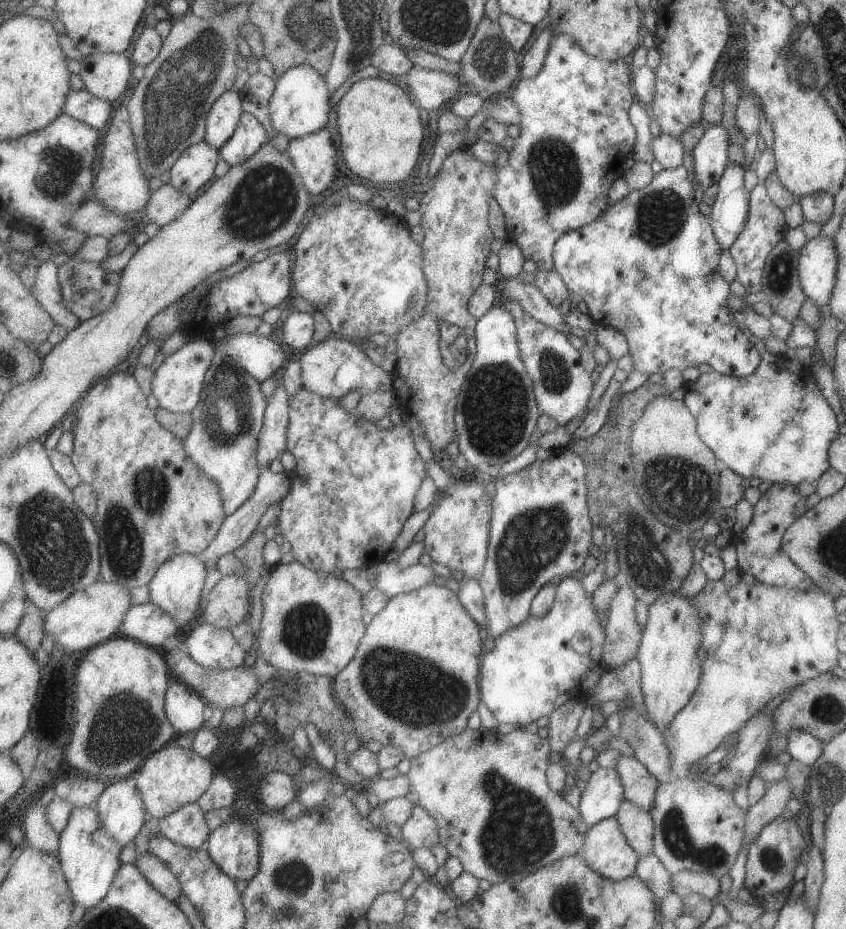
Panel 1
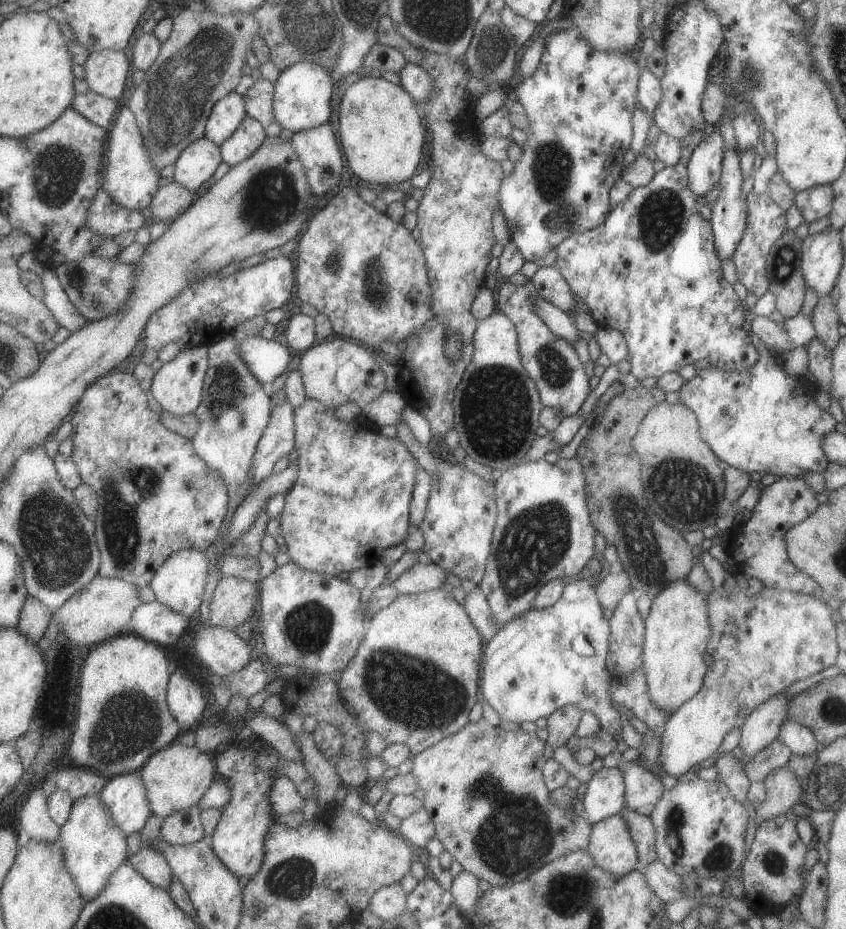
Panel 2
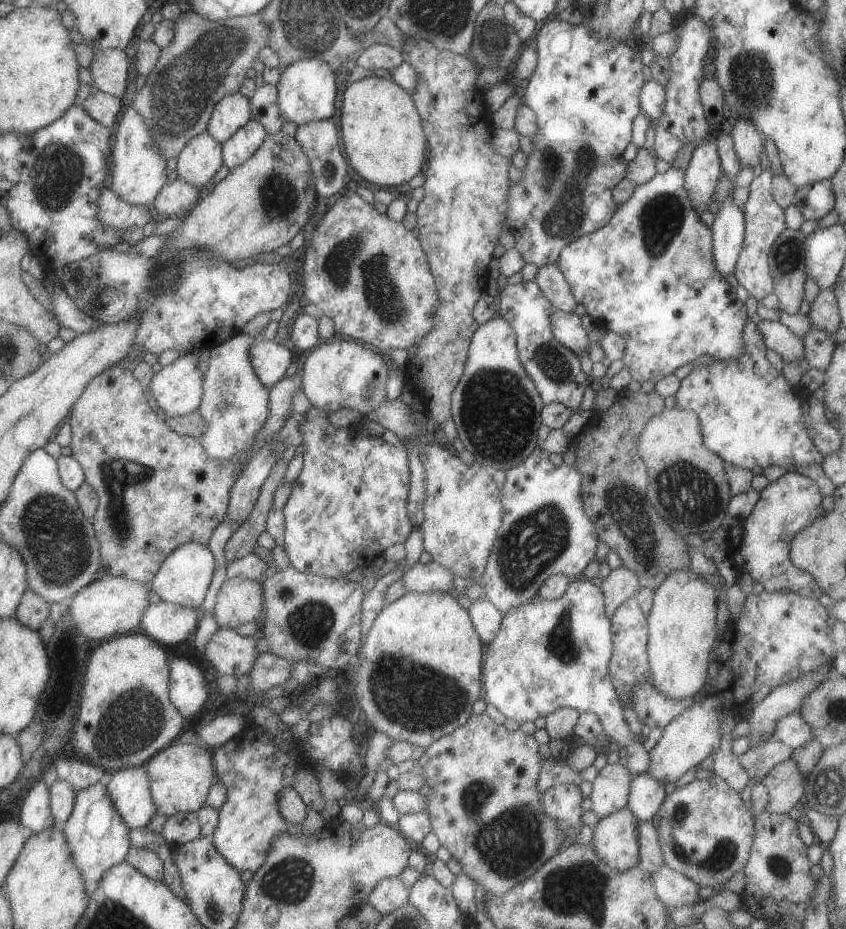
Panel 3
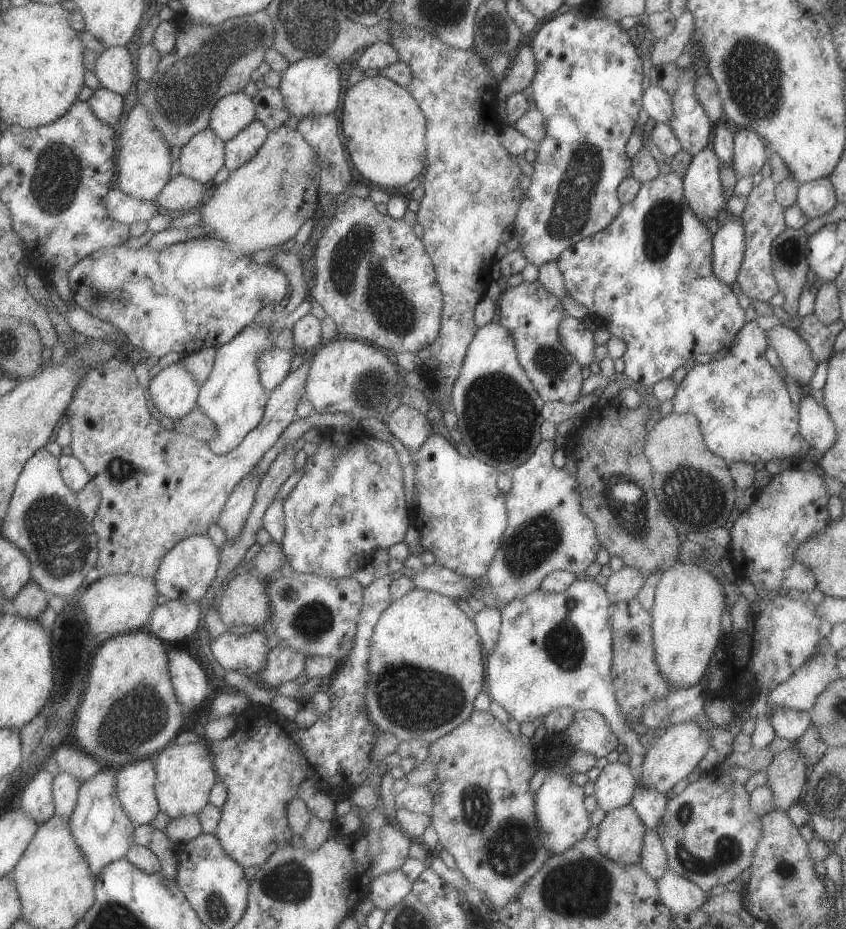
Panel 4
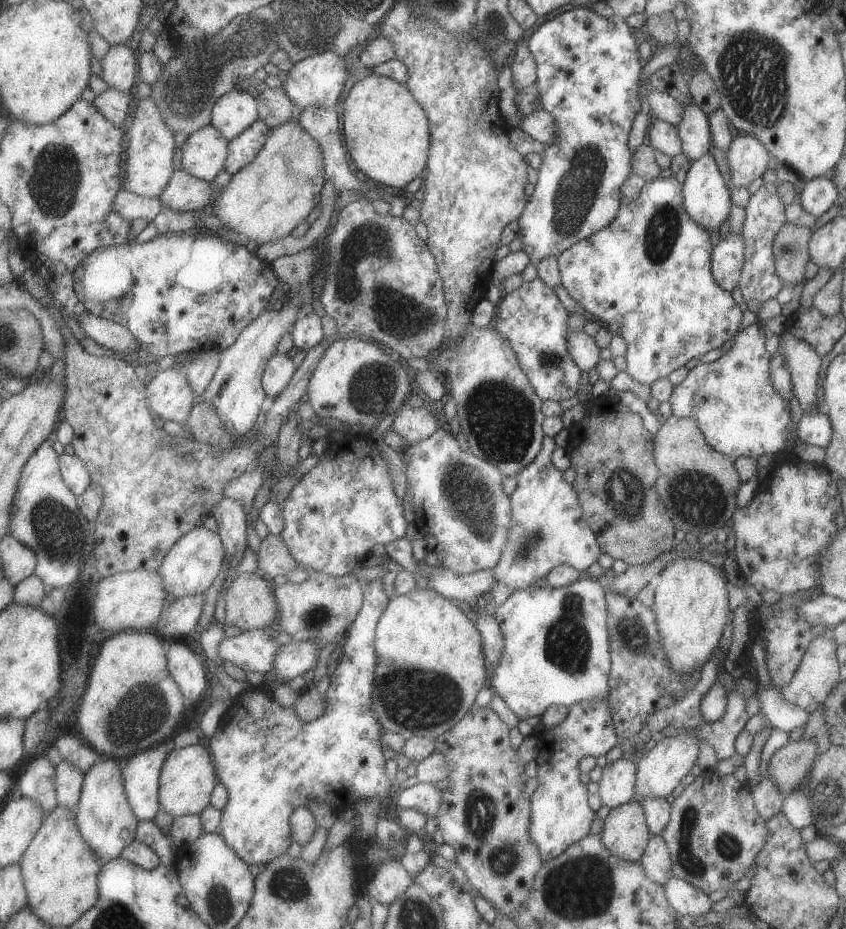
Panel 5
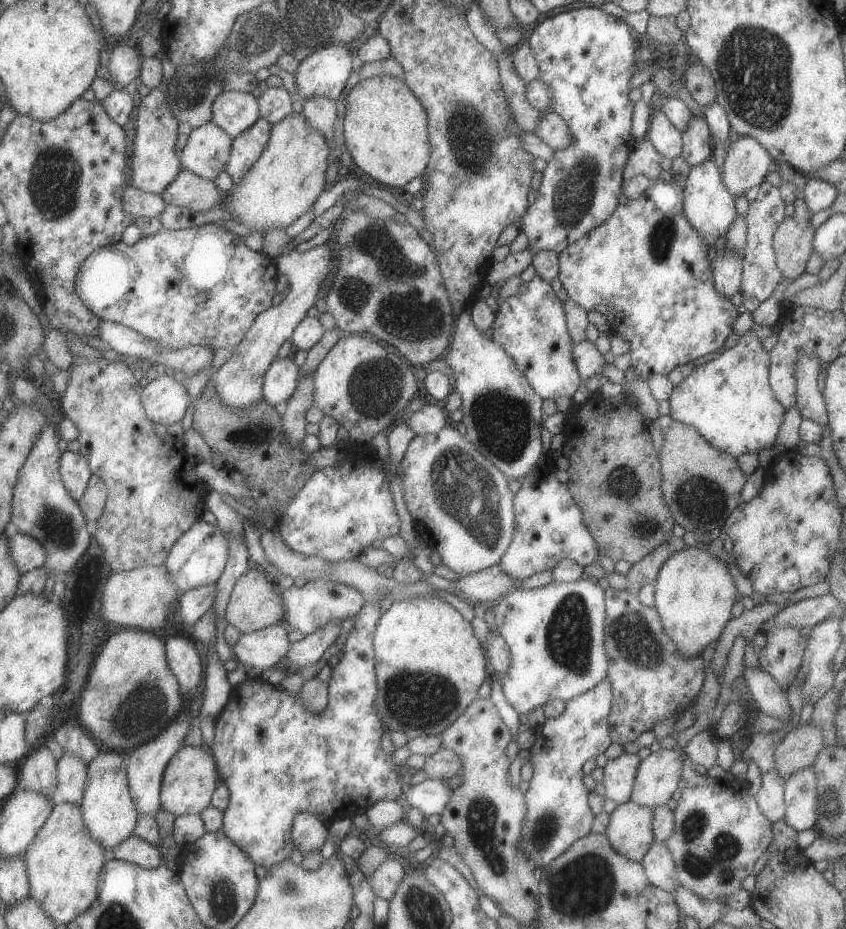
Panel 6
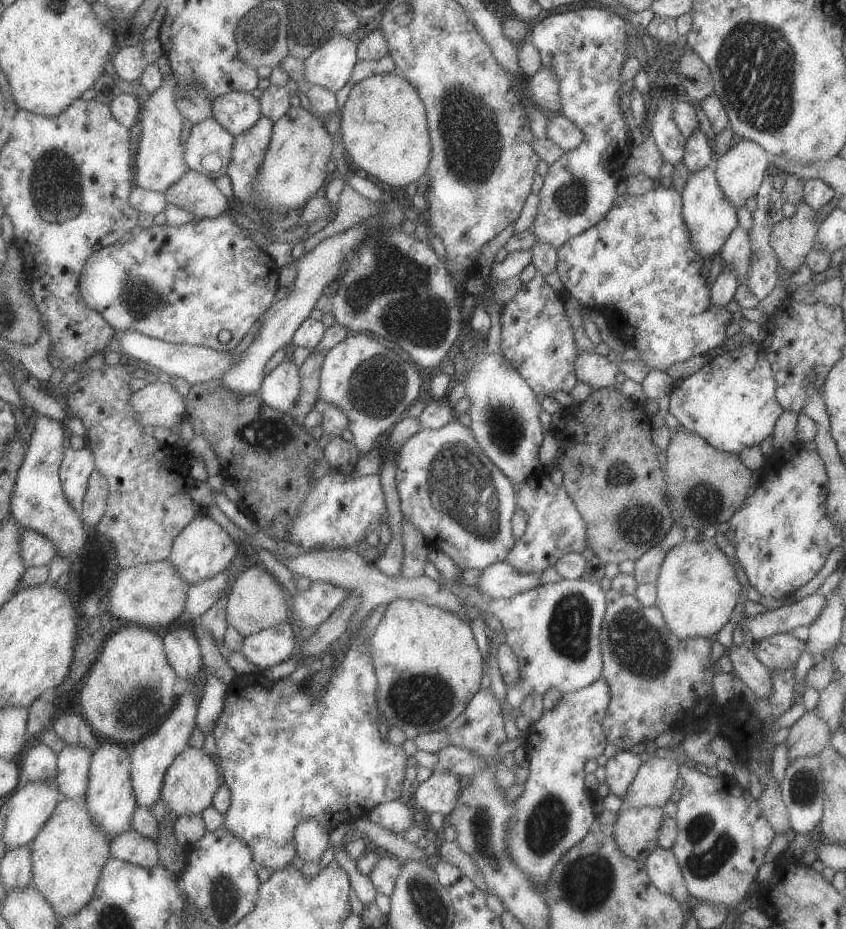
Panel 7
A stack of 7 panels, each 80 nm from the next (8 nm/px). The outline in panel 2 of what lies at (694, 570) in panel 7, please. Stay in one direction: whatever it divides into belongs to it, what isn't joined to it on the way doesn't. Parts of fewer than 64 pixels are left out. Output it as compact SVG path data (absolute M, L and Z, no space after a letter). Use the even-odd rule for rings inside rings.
M675 579L666 584L651 600L647 618L644 621L642 644L643 672L651 702L671 714L680 704L690 699L700 688L706 666L703 654L710 637L710 626L706 611L706 593L702 593L685 579Z

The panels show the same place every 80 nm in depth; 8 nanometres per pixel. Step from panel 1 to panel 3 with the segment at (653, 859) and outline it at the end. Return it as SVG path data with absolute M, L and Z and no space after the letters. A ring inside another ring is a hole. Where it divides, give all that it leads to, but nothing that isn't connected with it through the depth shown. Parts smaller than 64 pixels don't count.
M665 864L651 873L650 877L657 898L668 910L683 905L695 906L701 900L697 894L699 887Z

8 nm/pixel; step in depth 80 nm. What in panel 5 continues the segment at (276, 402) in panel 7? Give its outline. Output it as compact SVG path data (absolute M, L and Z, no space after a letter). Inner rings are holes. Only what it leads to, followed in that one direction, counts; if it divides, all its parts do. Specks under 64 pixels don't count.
M277 353L268 363L264 372L263 382L269 401L276 399L296 375L297 364L292 354Z

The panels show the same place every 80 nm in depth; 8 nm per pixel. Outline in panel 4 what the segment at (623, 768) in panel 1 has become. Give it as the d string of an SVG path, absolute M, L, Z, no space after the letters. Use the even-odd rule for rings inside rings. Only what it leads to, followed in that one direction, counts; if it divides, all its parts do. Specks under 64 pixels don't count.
M636 785L630 805L636 810L647 829L654 829L661 822L668 803L665 793Z

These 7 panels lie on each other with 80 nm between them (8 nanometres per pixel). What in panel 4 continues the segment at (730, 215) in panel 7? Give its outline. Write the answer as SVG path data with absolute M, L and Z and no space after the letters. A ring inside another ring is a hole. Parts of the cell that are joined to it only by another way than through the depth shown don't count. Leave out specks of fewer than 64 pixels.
M704 148L691 157L682 179L682 191L689 210L704 225L713 220L719 210L726 206L721 181L719 163L711 148Z

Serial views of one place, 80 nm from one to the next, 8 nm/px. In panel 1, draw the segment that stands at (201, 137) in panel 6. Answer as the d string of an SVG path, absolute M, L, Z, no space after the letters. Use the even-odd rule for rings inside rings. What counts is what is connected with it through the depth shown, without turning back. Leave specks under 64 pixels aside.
M206 140L192 145L170 170L170 183L185 194L195 198L205 184L215 178L222 154Z

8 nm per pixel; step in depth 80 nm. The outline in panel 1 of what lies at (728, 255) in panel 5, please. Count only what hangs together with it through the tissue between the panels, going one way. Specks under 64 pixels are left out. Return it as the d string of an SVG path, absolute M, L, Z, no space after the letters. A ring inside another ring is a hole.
M727 163L718 184L718 192L707 215L722 251L735 242L748 219L748 192L743 179L744 169L740 164Z

